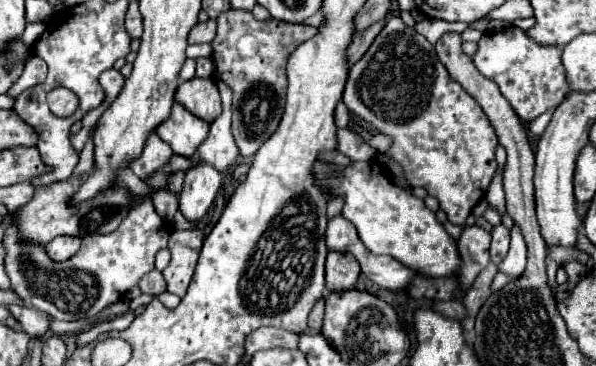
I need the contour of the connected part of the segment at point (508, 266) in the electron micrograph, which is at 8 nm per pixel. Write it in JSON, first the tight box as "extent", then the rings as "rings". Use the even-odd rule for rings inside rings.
{"extent":[498,227,526,281],"rings":[[[518,227],[512,229],[512,243],[510,243],[510,255],[506,255],[506,259],[502,261],[502,265],[498,265],[500,273],[506,273],[512,277],[512,281],[516,281],[526,269],[526,243],[522,239],[522,233]]]}

